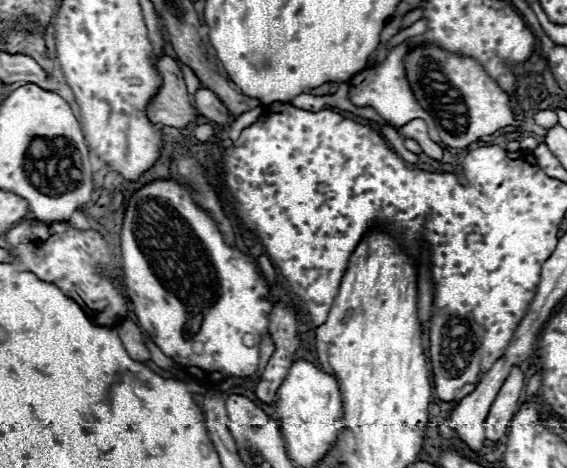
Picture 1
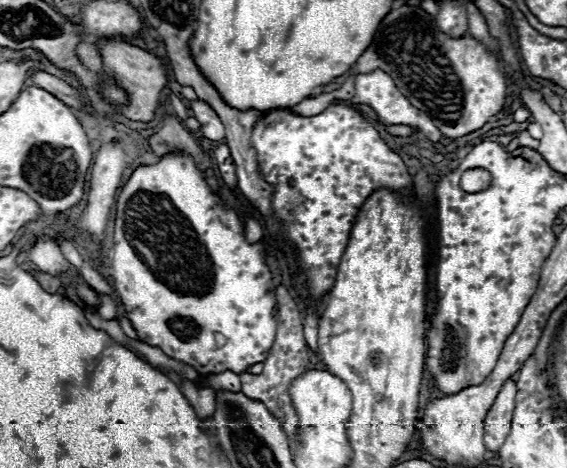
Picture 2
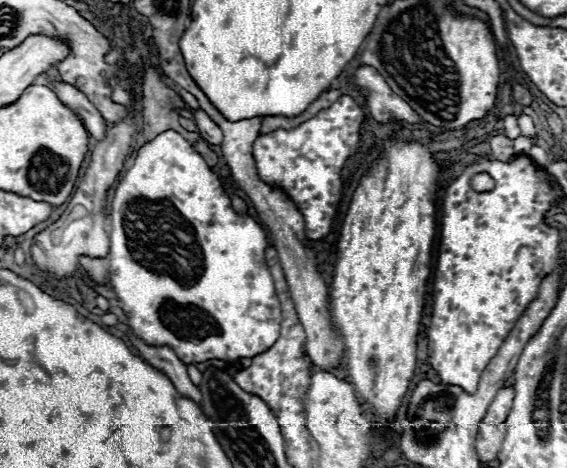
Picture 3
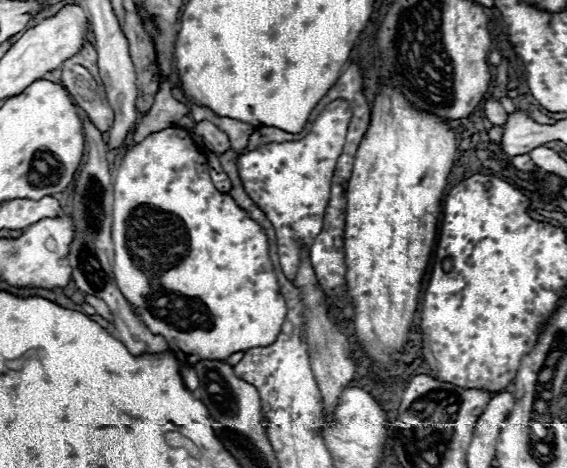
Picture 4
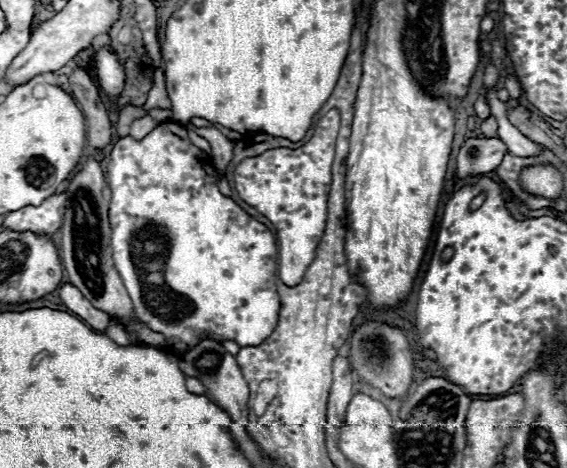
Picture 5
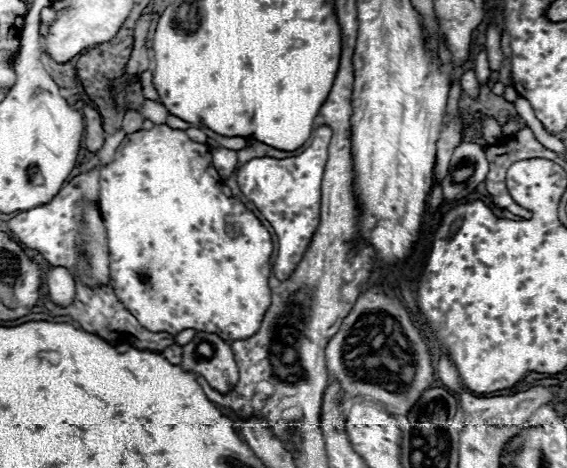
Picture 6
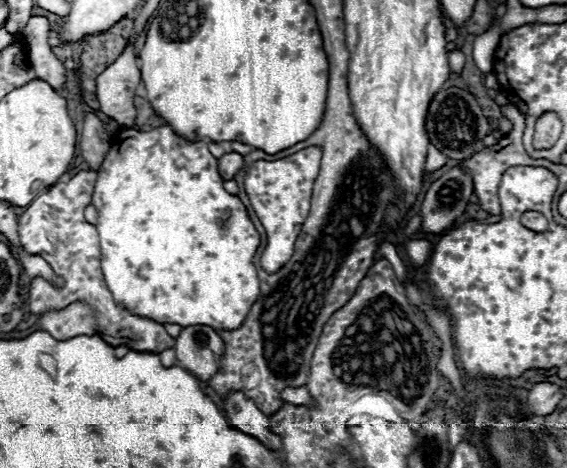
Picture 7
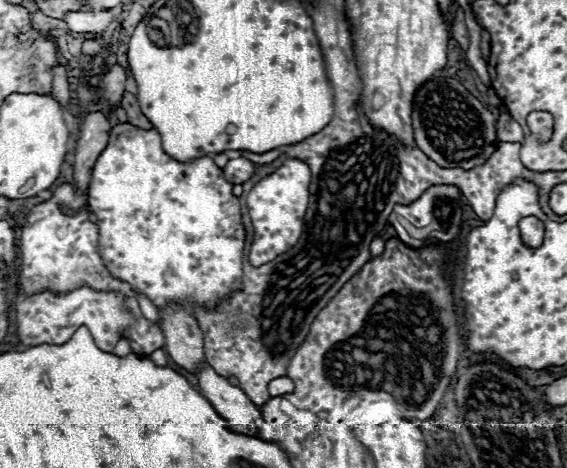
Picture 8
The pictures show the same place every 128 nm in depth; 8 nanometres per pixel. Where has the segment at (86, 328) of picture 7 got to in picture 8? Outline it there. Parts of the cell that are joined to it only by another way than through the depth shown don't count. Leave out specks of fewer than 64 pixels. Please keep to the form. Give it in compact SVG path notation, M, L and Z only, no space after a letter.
M78 288L64 296L54 296L52 292L40 292L26 298L24 294L18 294L14 304L16 304L16 330L24 346L36 346L44 342L64 344L80 326L86 326L96 344L104 352L112 352L116 342L120 340L120 330L132 324L132 316L122 306L122 296L112 292L110 294L94 292L90 288Z

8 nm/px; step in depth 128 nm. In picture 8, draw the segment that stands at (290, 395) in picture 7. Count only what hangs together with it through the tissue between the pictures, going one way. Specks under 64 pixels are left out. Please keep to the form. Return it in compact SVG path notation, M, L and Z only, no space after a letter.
M276 378L268 384L268 392L270 396L284 396L284 394L290 394L294 392L294 386L292 386L292 380L290 378Z

